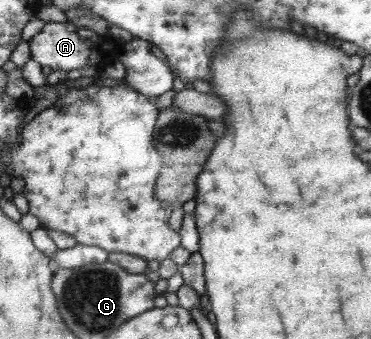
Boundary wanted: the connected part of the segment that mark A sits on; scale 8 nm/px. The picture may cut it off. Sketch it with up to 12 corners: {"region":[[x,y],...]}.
{"region":[[67,21],[28,41],[46,71],[94,68],[120,56],[107,34]]}

